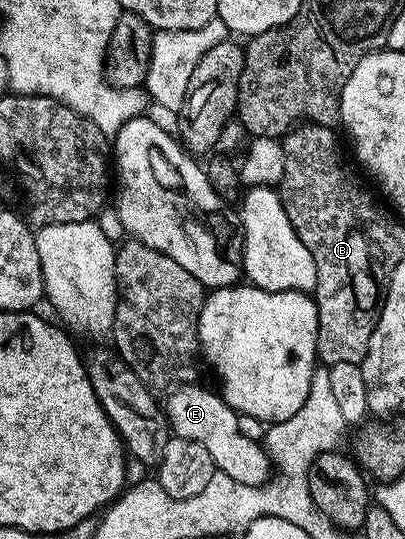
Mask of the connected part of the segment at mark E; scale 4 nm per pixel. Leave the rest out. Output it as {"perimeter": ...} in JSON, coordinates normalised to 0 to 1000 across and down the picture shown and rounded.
{"perimeter":[[[489,711],[457,712],[435,718],[410,737],[407,763],[420,800],[452,814],[501,824],[506,835],[516,835],[516,850],[526,850],[533,870],[575,887],[575,894],[627,905],[662,896],[674,883],[674,863],[659,833],[642,818],[600,807],[588,788],[590,766],[551,744],[538,725],[519,727],[491,718]]]}

